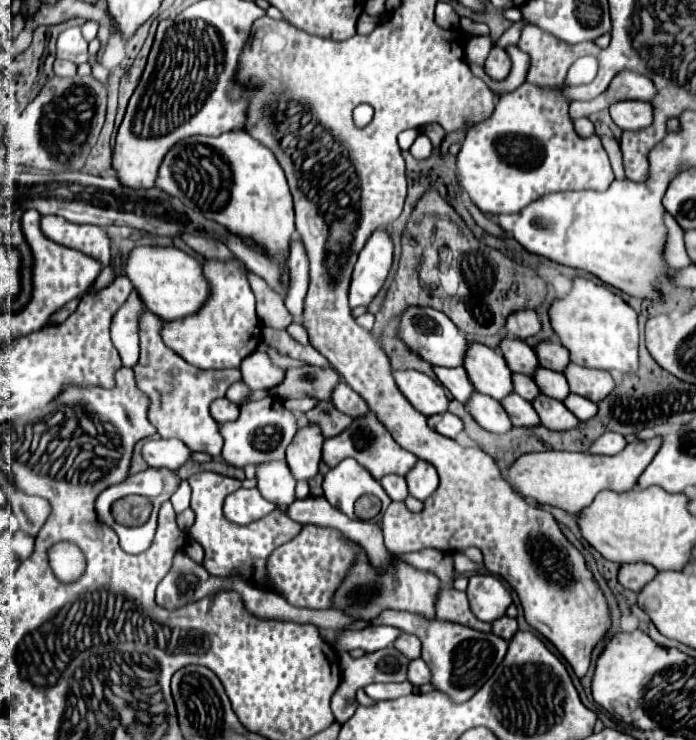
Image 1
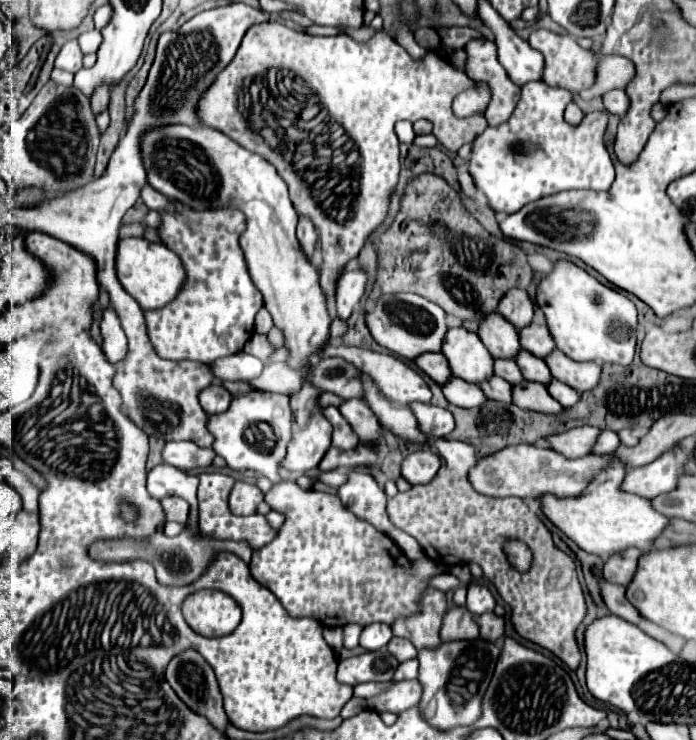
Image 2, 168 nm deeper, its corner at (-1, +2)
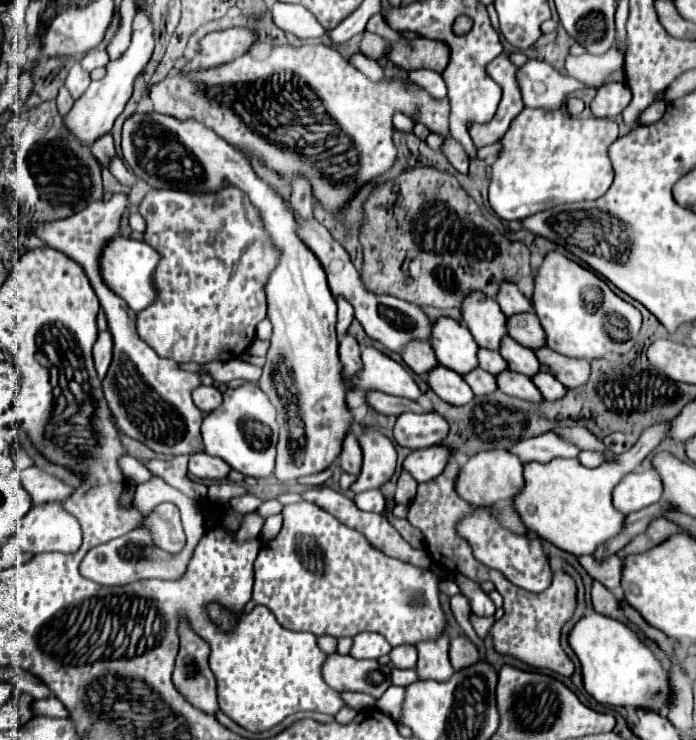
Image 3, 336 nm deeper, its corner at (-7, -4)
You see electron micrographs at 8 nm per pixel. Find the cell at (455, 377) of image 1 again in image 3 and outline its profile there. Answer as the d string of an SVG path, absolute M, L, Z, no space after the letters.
M412 339L412 343L406 343L404 349L400 351L400 357L418 375L424 375L426 371L438 365L430 343L422 339Z

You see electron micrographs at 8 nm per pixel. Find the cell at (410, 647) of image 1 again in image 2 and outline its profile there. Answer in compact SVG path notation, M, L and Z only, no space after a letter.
M392 637L390 643L388 643L388 651L394 653L394 657L400 663L408 661L408 659L414 659L418 655L418 649L408 639L402 639L402 637Z

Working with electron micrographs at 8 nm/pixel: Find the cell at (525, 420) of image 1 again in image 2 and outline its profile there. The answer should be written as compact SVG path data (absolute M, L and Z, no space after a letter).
M490 377L490 381L484 381L482 385L482 391L486 393L488 399L492 401L500 401L504 405L512 405L512 385L508 381L504 381L502 377Z

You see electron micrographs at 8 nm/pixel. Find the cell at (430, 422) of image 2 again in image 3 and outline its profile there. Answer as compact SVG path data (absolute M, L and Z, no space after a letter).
M402 413L394 425L394 441L400 447L424 449L442 443L448 435L448 423L438 413Z

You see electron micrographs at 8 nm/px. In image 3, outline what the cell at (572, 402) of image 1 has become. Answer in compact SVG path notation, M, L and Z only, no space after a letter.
M536 373L534 377L532 377L532 383L538 387L538 391L540 391L540 395L544 397L544 399L560 399L564 393L566 393L566 387L560 383L560 381L556 381L550 373Z

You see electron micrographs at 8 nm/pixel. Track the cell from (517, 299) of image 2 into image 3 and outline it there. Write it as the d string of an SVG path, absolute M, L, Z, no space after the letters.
M510 281L502 283L500 289L498 289L498 295L496 295L496 301L500 305L500 309L504 311L506 317L510 315L516 315L516 313L526 313L526 311L532 311L532 305L530 301L518 291L518 287Z

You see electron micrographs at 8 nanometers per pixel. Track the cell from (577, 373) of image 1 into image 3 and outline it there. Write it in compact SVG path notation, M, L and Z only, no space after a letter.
M540 347L534 353L540 361L540 371L552 373L564 387L574 389L588 381L590 363L586 359L564 357L564 355L558 355L556 351L550 351L548 347Z

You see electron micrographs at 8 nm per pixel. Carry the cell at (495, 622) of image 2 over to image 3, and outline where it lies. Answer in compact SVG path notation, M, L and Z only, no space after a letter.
M470 615L470 623L472 623L476 635L478 635L480 639L484 639L484 637L488 635L492 623L494 623L494 617L476 617L476 615Z

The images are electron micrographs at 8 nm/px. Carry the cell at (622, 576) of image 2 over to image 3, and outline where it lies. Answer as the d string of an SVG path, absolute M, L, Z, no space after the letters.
M584 555L578 557L578 563L586 569L586 573L600 581L608 591L612 591L614 595L620 593L620 577L622 577L622 559L618 559L616 555L610 555L606 559L596 559L594 555Z

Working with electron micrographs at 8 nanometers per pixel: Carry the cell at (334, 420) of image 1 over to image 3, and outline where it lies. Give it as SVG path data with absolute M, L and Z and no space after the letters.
M352 431L344 439L344 449L340 453L340 467L342 467L342 471L346 471L350 475L358 475L360 473L360 467L362 467L362 449L360 449L356 437L352 435Z

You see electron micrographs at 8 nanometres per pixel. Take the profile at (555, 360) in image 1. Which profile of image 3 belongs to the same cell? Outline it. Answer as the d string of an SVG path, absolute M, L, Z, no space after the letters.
M520 313L520 315L512 315L506 321L508 325L508 335L522 343L528 349L536 349L544 345L544 331L540 329L540 323L536 319L536 315L530 313Z

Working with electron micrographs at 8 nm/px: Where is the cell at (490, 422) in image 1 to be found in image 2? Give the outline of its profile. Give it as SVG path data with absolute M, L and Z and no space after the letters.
M452 377L448 385L442 387L442 391L446 393L446 399L456 405L456 407L464 407L464 409L472 409L472 407L482 407L488 399L484 395L484 391L478 385L470 385L458 377Z

